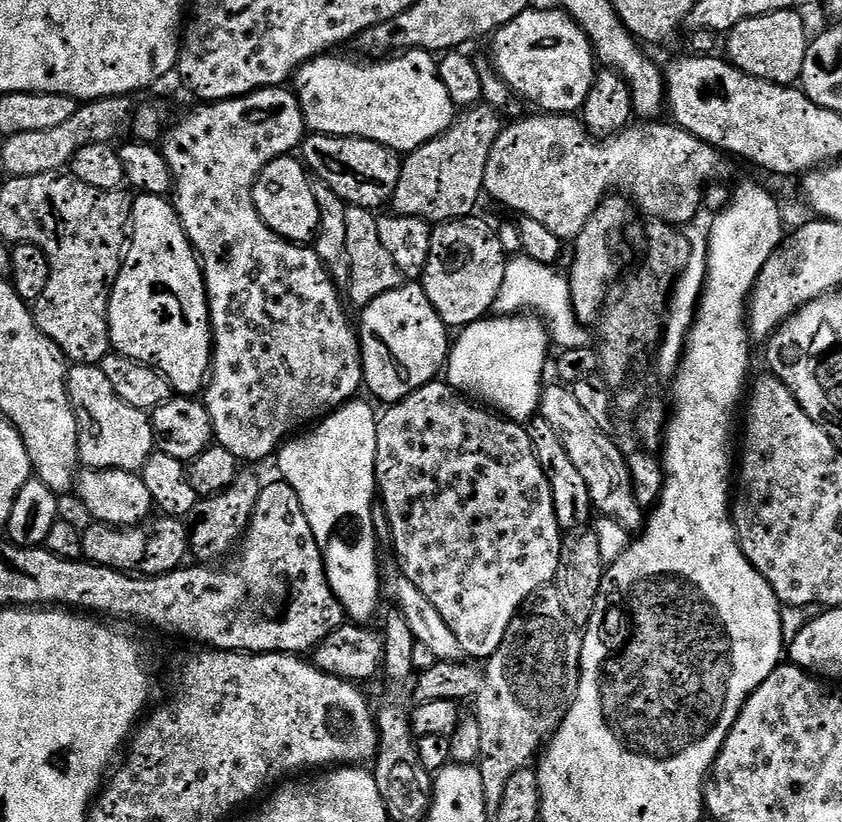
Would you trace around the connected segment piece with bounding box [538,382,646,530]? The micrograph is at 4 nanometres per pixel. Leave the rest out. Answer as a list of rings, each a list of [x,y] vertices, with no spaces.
[[[559,382],[545,383],[544,391],[540,394],[538,416],[539,419],[550,422],[554,434],[562,438],[562,446],[566,446],[566,454],[570,454],[570,462],[574,462],[574,467],[582,473],[586,487],[590,490],[593,509],[601,517],[618,522],[624,528],[643,529],[646,512],[641,508],[638,498],[634,498],[634,486],[625,449],[620,449],[608,437],[609,433],[605,429],[594,426],[578,398],[574,398],[571,387]]]

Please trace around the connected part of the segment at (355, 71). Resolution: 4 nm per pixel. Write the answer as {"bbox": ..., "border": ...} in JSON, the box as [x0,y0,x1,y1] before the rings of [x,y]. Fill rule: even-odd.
{"bbox":[294,52,458,154],"border":[[[401,52],[399,54],[393,55],[391,58],[380,58],[375,62],[368,62],[372,64],[359,64],[356,60],[343,60],[342,57],[336,56],[340,54],[325,54],[322,56],[316,57],[315,60],[310,61],[309,64],[303,64],[300,68],[299,72],[296,73],[294,77],[294,91],[296,97],[300,100],[300,105],[302,106],[302,114],[304,115],[304,123],[306,125],[307,131],[312,134],[319,134],[321,136],[357,136],[358,138],[362,138],[363,140],[373,140],[374,142],[378,142],[382,146],[386,146],[387,148],[393,148],[397,154],[407,154],[413,152],[414,150],[418,150],[422,147],[426,142],[430,142],[434,138],[438,138],[452,123],[454,123],[457,115],[458,109],[455,104],[453,104],[452,99],[450,98],[450,94],[446,94],[446,86],[442,86],[442,78],[440,77],[440,70],[437,64],[437,61],[434,59],[433,53],[431,52]]]}

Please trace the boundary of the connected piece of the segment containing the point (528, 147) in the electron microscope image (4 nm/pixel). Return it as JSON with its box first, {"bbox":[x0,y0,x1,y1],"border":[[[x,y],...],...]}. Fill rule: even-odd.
{"bbox":[484,115,729,242],"border":[[[535,115],[509,128],[507,125],[501,131],[490,150],[490,162],[486,162],[484,190],[510,211],[517,212],[517,217],[542,222],[542,226],[558,234],[562,242],[575,241],[576,236],[582,234],[582,226],[586,226],[605,196],[615,192],[631,197],[635,207],[652,216],[648,218],[653,221],[673,226],[686,225],[704,208],[704,193],[708,185],[719,181],[723,177],[720,175],[728,168],[729,161],[719,148],[699,140],[684,128],[677,128],[672,122],[640,122],[616,136],[597,138],[588,133],[583,119],[575,115]]]}

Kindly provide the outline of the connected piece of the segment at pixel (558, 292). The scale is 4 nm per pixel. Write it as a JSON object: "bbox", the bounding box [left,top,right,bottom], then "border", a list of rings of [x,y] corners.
{"bbox":[495,254,589,349],"border":[[[523,254],[513,255],[506,266],[506,278],[502,278],[502,290],[498,290],[495,311],[501,316],[515,317],[517,314],[535,314],[543,321],[553,345],[557,349],[589,347],[589,329],[580,325],[574,314],[570,298],[568,277],[555,267],[534,262],[534,258]]]}

